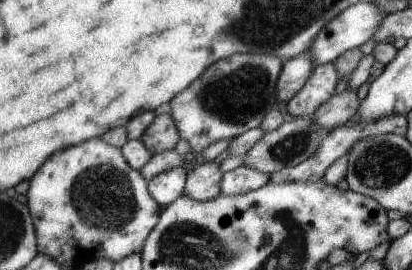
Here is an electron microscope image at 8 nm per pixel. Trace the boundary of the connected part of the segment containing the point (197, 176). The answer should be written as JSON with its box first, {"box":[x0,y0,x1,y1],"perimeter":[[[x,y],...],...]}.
{"box":[184,159,223,201],"perimeter":[[[203,159],[201,164],[186,171],[184,195],[197,201],[207,201],[219,196],[223,179],[220,167],[221,163],[215,163],[214,159]]]}

